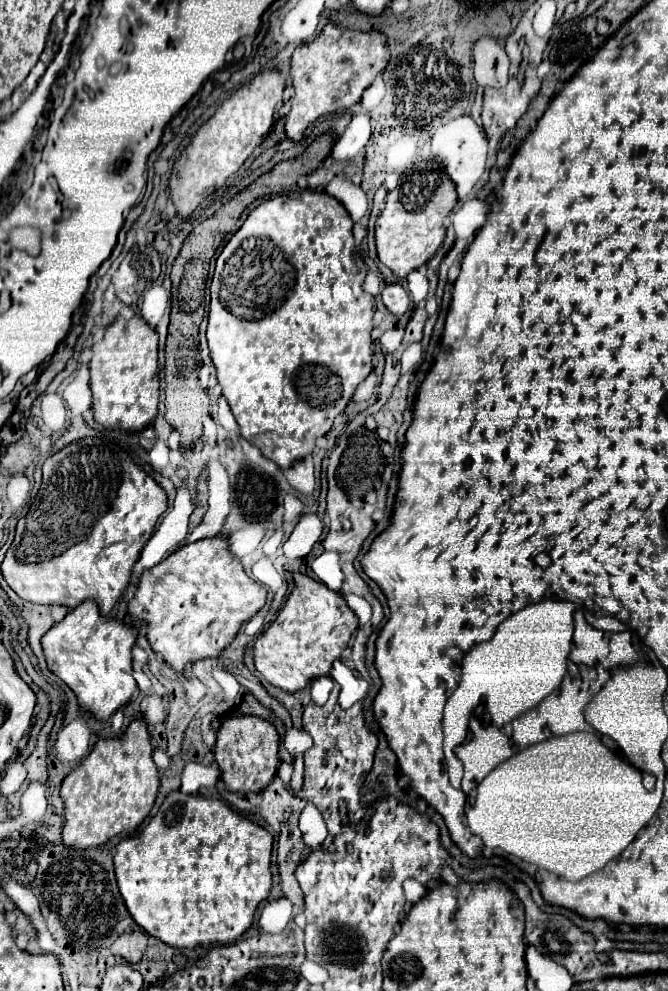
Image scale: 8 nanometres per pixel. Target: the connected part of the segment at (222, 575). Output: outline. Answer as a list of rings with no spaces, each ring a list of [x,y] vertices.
[[[213,536],[185,544],[157,566],[145,570],[137,594],[129,602],[129,614],[147,622],[147,638],[155,654],[173,670],[183,672],[187,664],[219,656],[239,628],[263,608],[265,596],[265,588],[251,580],[231,554],[227,538]]]

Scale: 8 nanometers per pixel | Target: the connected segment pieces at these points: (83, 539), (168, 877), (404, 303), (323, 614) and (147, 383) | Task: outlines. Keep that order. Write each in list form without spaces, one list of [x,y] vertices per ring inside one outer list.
[[[105,436],[79,438],[45,460],[41,488],[27,516],[17,522],[15,540],[5,554],[1,574],[27,602],[75,608],[83,600],[95,600],[101,614],[107,616],[127,588],[131,568],[139,560],[143,546],[153,536],[155,524],[165,510],[167,494],[163,488],[123,448]]]
[[[171,792],[139,836],[117,844],[113,862],[119,892],[133,920],[153,938],[191,950],[203,942],[233,942],[253,924],[259,902],[271,892],[271,848],[273,836],[265,828],[235,814],[221,800]]]
[[[391,284],[381,292],[381,300],[395,316],[401,316],[409,308],[409,296],[407,290],[401,284]]]
[[[295,574],[295,588],[285,600],[275,622],[255,640],[255,668],[261,678],[285,692],[297,692],[307,688],[311,680],[319,676],[329,676],[333,662],[347,648],[351,634],[359,626],[357,616],[345,604],[339,592],[327,590],[321,582]]]
[[[141,316],[131,320],[117,318],[107,330],[101,342],[93,344],[91,392],[93,414],[99,424],[113,430],[143,430],[157,416],[159,402],[159,378],[157,378],[157,332],[151,330]]]

